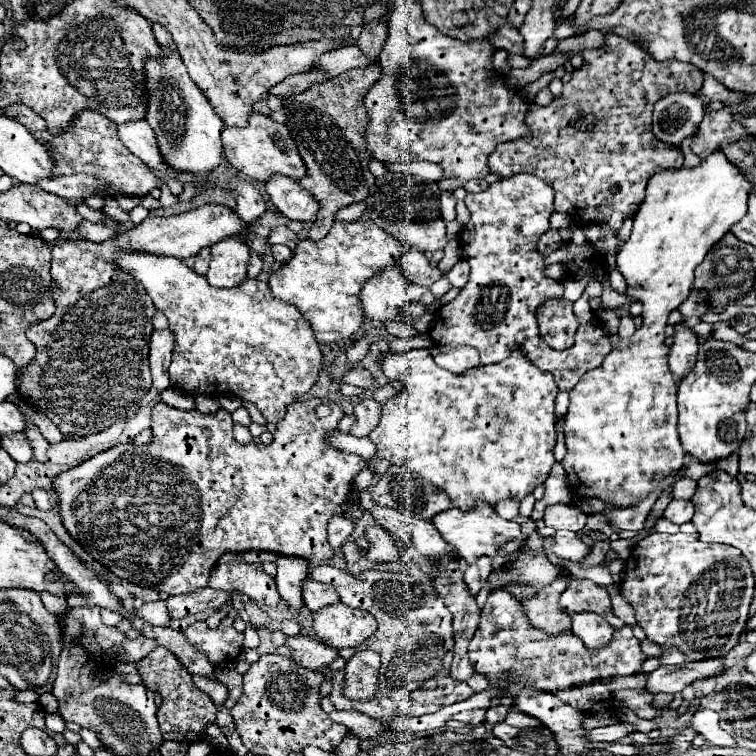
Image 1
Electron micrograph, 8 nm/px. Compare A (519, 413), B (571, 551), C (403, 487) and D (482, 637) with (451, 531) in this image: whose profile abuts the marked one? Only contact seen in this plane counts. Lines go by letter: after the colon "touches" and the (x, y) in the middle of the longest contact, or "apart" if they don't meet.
A: touches (473, 505)
B: apart
C: touches (440, 511)
D: apart

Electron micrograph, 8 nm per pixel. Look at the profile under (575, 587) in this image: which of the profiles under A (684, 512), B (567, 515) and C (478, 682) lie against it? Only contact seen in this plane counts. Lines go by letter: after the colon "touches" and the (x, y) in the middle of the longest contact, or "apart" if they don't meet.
A: apart
B: apart
C: apart

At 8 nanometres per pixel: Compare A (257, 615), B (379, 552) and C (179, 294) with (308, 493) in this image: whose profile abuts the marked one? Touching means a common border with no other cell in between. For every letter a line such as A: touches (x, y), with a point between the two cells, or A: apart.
A: apart
B: apart
C: touches (286, 409)

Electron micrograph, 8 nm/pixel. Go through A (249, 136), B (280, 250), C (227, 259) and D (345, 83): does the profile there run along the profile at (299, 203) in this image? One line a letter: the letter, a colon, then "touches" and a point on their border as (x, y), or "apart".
A: touches (282, 174)
B: apart
C: apart
D: touches (314, 198)

